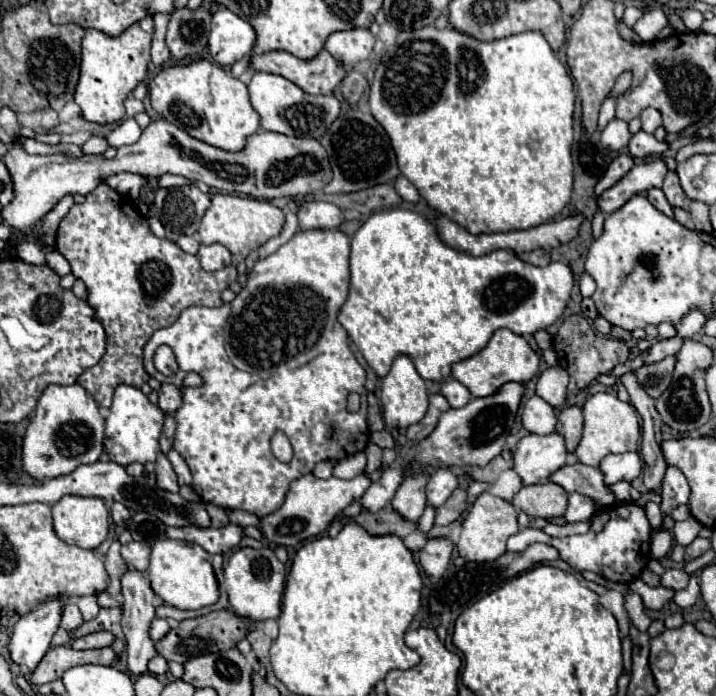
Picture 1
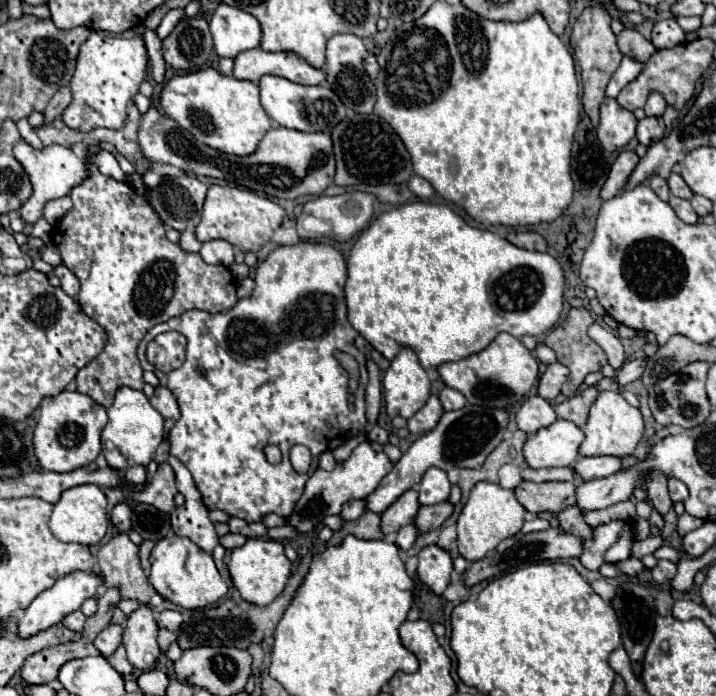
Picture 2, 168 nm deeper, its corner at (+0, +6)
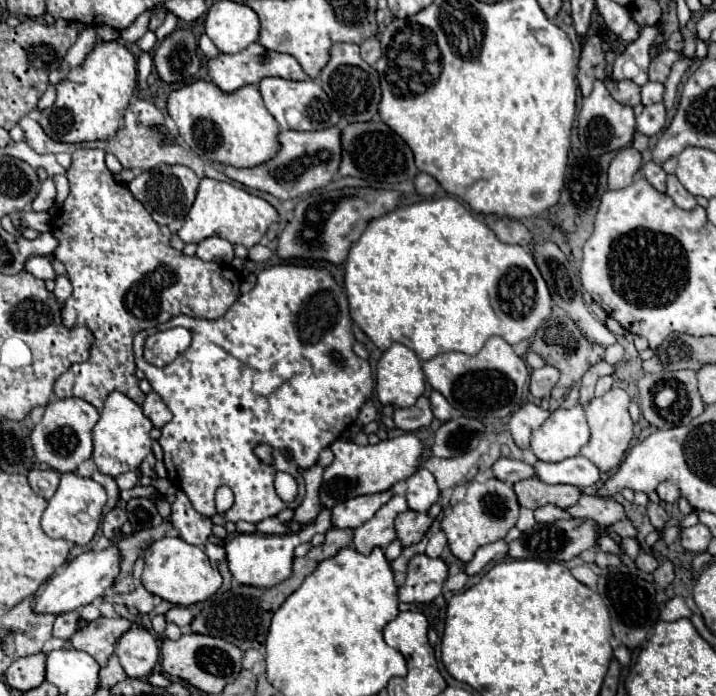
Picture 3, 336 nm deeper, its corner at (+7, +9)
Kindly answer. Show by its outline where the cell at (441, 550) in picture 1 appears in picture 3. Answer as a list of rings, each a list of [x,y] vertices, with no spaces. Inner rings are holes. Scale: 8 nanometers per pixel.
[[[415,555],[407,567],[407,579],[399,587],[399,601],[403,603],[429,603],[441,591],[447,579],[447,565],[443,559]]]

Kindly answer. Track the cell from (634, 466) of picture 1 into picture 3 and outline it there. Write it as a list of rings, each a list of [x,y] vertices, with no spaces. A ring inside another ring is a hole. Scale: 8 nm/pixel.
[[[575,455],[559,463],[537,461],[535,469],[537,469],[537,477],[551,485],[569,483],[583,489],[583,487],[595,485],[601,479],[599,467],[593,461],[587,461],[587,457],[583,455]]]

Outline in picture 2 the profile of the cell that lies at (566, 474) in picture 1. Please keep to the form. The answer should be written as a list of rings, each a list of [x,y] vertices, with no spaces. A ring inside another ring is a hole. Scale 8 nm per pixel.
[[[524,468],[522,478],[530,482],[550,482],[550,480],[574,480],[574,470],[572,468]]]

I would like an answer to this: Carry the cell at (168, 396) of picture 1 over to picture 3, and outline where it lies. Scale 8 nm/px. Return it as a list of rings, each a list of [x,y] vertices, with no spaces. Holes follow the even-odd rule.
[[[155,391],[147,393],[147,397],[143,401],[143,413],[153,421],[155,427],[163,427],[173,417],[171,411],[167,409],[167,405],[163,403],[163,399]]]

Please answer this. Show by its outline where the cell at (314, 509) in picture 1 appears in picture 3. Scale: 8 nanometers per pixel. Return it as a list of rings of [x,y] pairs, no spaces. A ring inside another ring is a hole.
[[[405,433],[395,439],[381,441],[379,445],[367,445],[361,447],[353,441],[343,441],[337,439],[329,449],[333,451],[335,459],[329,467],[325,467],[323,473],[323,487],[319,491],[319,499],[323,507],[335,507],[341,503],[341,491],[343,491],[343,501],[359,495],[371,495],[371,493],[381,493],[391,489],[397,481],[407,479],[419,465],[421,453],[423,453],[423,443],[413,435]]]

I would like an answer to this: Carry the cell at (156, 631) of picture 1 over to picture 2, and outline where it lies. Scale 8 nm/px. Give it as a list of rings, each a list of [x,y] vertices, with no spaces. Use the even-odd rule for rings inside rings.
[[[164,610],[160,614],[160,624],[162,628],[168,628],[172,632],[178,632],[178,628],[182,626],[182,614],[178,610]]]

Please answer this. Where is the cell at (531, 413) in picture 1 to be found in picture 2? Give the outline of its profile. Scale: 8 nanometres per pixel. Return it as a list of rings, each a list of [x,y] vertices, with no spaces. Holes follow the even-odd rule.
[[[540,396],[526,398],[526,402],[522,404],[522,408],[516,414],[516,424],[526,434],[534,434],[540,428],[550,426],[552,422],[556,422],[556,414],[554,414],[550,402]]]

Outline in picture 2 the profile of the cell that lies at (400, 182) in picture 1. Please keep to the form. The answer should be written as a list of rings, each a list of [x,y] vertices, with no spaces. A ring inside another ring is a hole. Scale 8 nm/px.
[[[412,176],[410,182],[408,182],[408,186],[410,186],[410,190],[412,190],[416,196],[420,196],[420,198],[432,198],[432,196],[434,196],[432,184],[426,182],[426,180],[420,178],[420,176]]]

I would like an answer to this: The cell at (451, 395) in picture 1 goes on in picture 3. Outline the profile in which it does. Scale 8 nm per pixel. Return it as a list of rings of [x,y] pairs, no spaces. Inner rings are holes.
[[[433,391],[431,393],[431,397],[429,397],[429,401],[431,401],[431,407],[433,407],[433,413],[435,413],[435,417],[439,419],[439,421],[447,421],[449,417],[451,417],[451,405],[449,405],[449,401],[439,393],[439,391]]]

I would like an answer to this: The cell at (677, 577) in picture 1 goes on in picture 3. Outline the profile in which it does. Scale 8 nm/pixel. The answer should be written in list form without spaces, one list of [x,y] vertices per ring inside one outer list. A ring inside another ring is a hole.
[[[639,553],[639,557],[637,557],[637,567],[641,569],[641,571],[645,571],[645,573],[653,573],[657,567],[659,567],[659,561],[653,557],[653,555],[647,555],[647,553]]]

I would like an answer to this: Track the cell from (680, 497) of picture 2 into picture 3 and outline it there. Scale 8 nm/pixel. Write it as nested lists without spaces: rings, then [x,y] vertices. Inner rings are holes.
[[[663,481],[663,483],[657,487],[657,493],[659,493],[661,501],[665,501],[665,503],[675,503],[675,501],[681,497],[679,489],[677,489],[673,483],[669,483],[669,481]]]

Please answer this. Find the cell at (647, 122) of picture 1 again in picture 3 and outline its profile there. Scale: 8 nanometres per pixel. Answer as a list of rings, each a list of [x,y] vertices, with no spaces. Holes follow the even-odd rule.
[[[645,83],[641,87],[641,103],[647,107],[647,105],[653,105],[653,103],[659,103],[663,99],[663,83]]]

